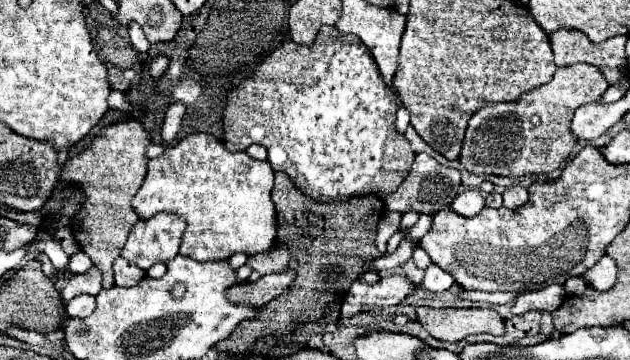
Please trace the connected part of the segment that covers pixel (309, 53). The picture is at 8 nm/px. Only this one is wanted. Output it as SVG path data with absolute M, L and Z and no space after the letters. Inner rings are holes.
M322 26L312 46L284 40L246 82L232 88L222 114L224 144L230 152L246 150L250 144L262 144L268 150L268 162L274 172L286 172L296 188L314 200L348 200L362 194L388 196L396 192L410 172L414 152L406 136L396 132L394 120L400 108L396 92L388 90L370 50L356 36Z

